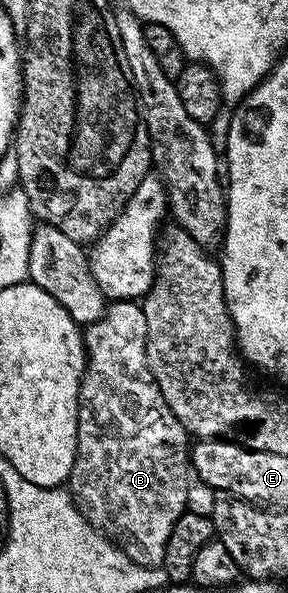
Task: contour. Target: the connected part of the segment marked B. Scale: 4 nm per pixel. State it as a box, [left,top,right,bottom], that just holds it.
[68,301,192,567]

